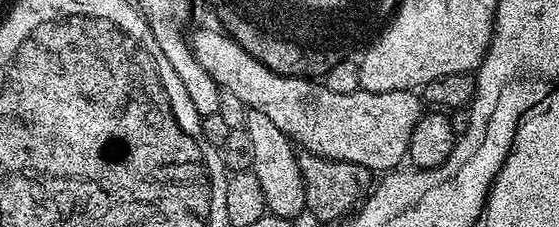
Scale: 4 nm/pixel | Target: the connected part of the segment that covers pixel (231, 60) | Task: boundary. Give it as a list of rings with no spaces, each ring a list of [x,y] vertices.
[[[204,26],[194,30],[190,41],[198,64],[210,72],[221,90],[234,92],[249,110],[263,112],[277,128],[282,128],[301,151],[330,160],[362,164],[373,172],[391,172],[403,163],[400,161],[408,158],[414,124],[418,124],[426,110],[416,90],[330,92],[330,88],[307,77],[288,78],[275,74],[250,56],[223,29],[211,30]]]

